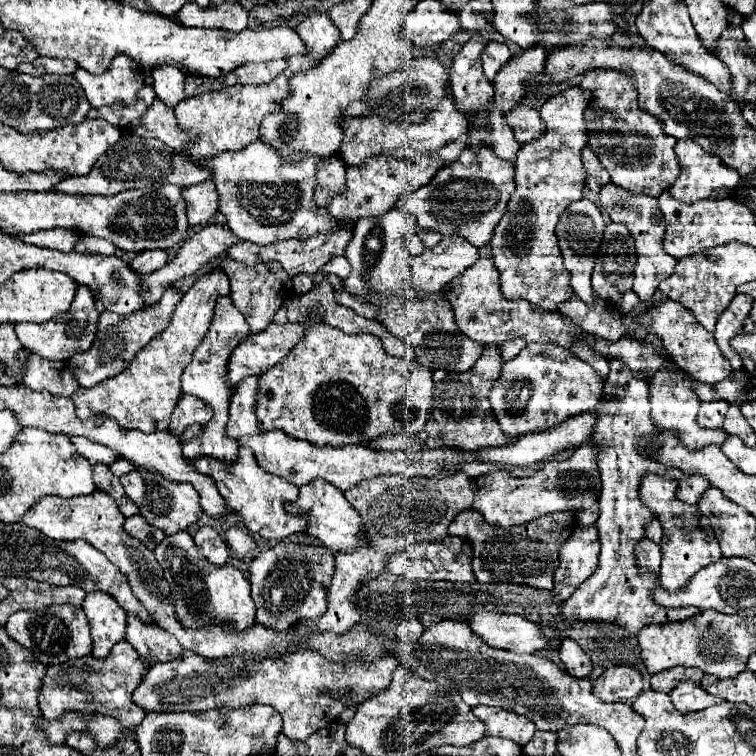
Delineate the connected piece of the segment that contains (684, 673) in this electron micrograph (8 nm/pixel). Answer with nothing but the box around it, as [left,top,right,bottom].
[650,668,704,694]

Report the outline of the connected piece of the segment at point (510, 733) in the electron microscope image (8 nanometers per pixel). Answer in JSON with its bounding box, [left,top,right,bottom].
[472,706,536,746]

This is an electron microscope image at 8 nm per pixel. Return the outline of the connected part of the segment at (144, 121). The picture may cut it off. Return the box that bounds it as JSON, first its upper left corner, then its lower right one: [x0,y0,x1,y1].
[134,98,190,158]

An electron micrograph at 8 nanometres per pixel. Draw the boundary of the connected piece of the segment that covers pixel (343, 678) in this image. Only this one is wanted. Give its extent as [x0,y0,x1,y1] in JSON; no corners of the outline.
[132,650,400,740]

